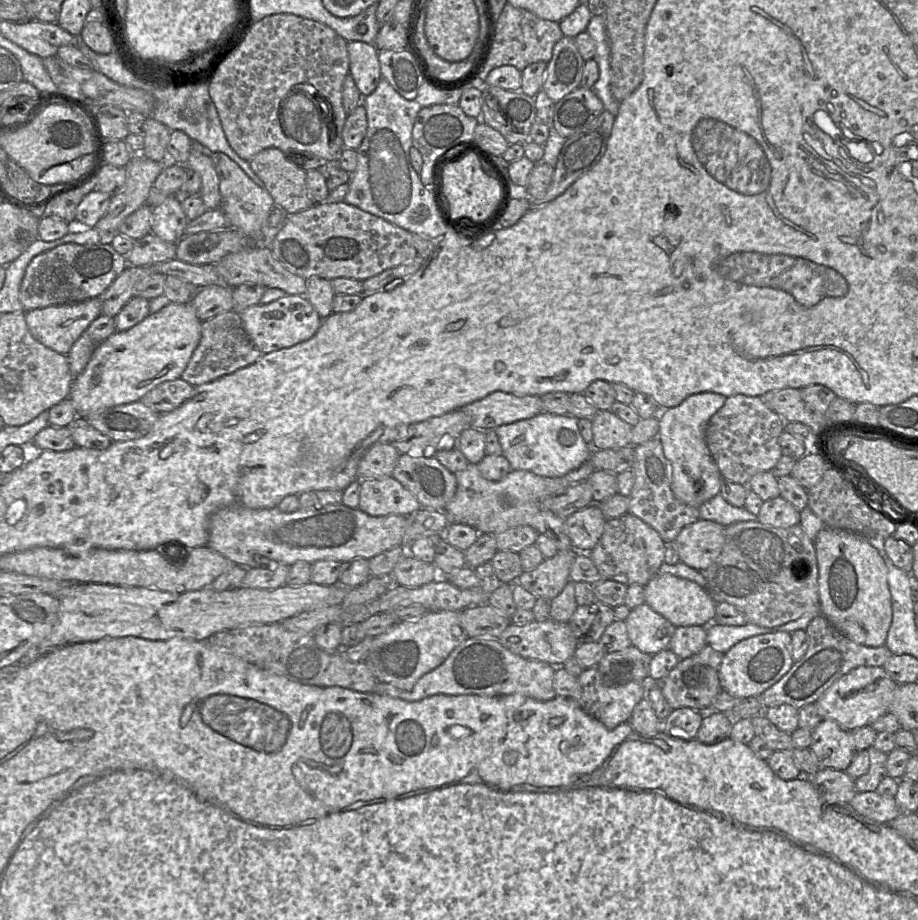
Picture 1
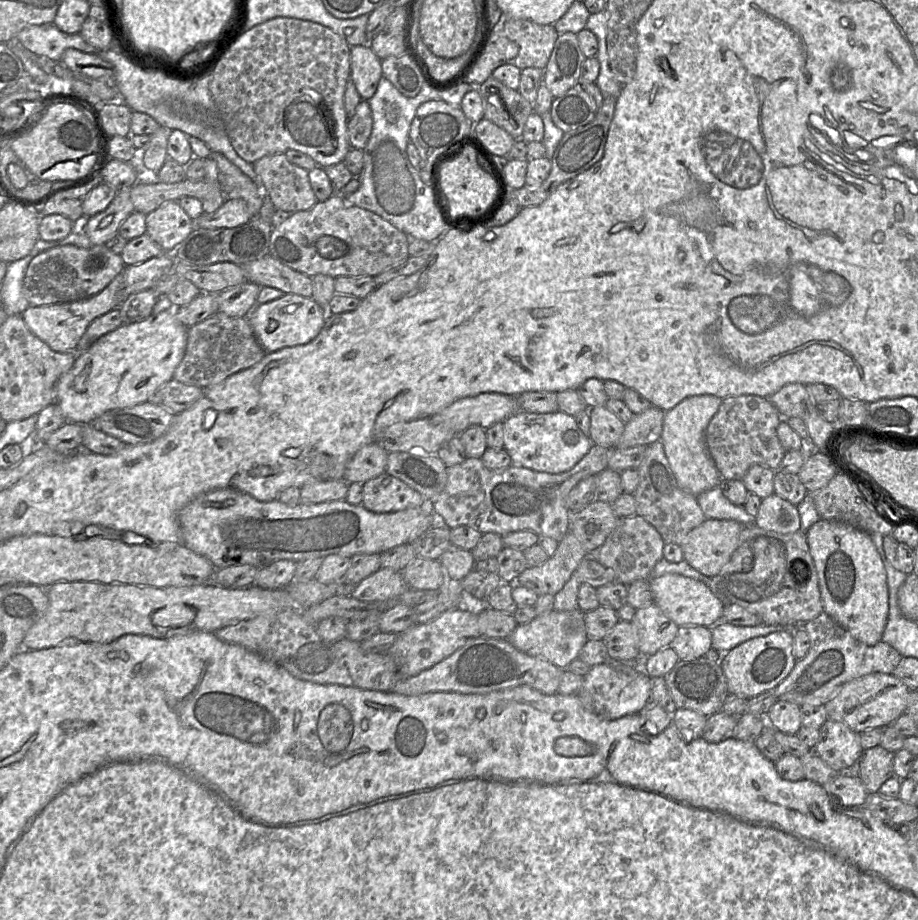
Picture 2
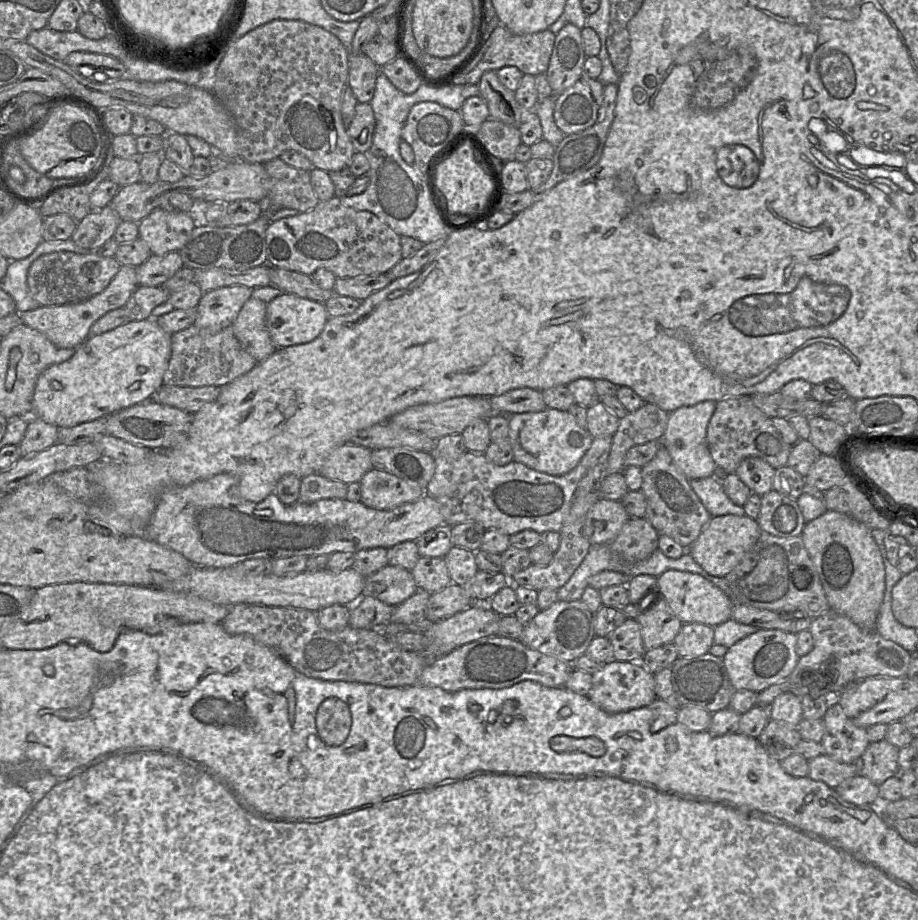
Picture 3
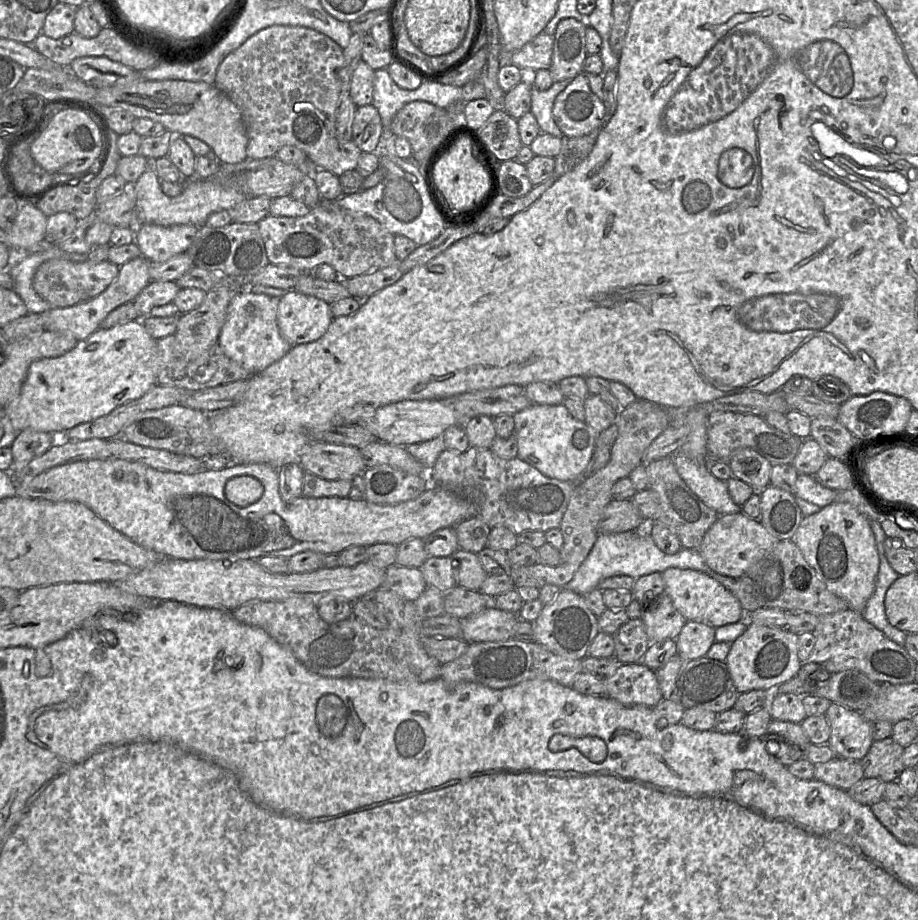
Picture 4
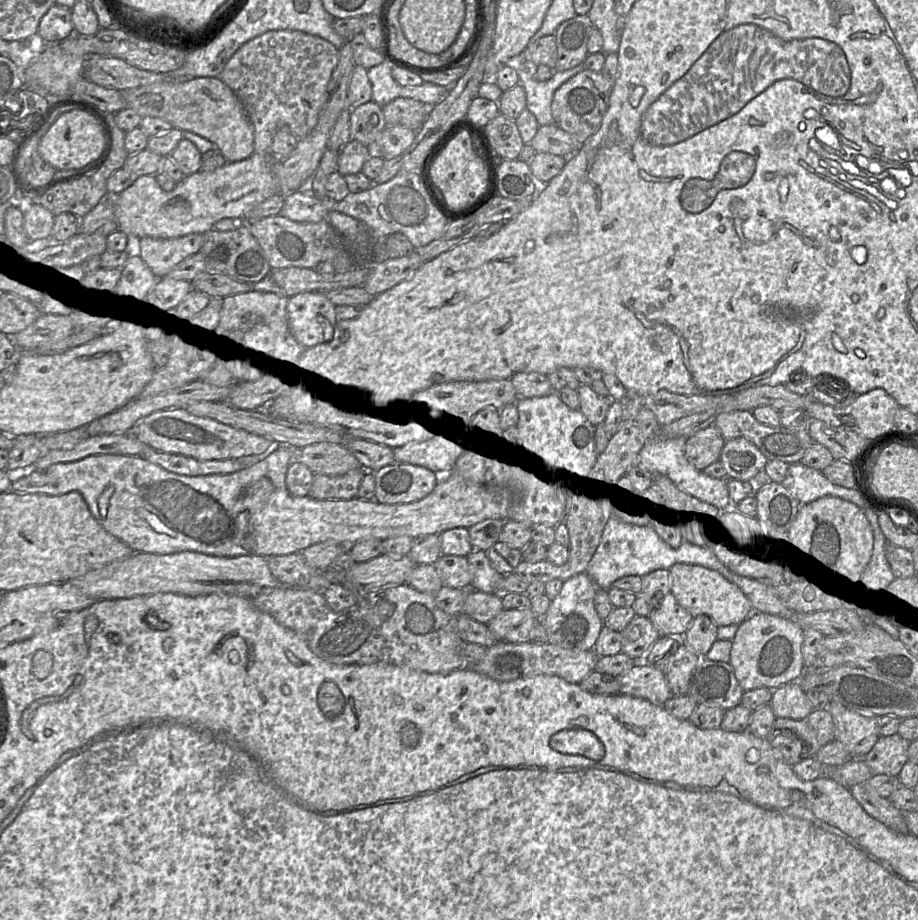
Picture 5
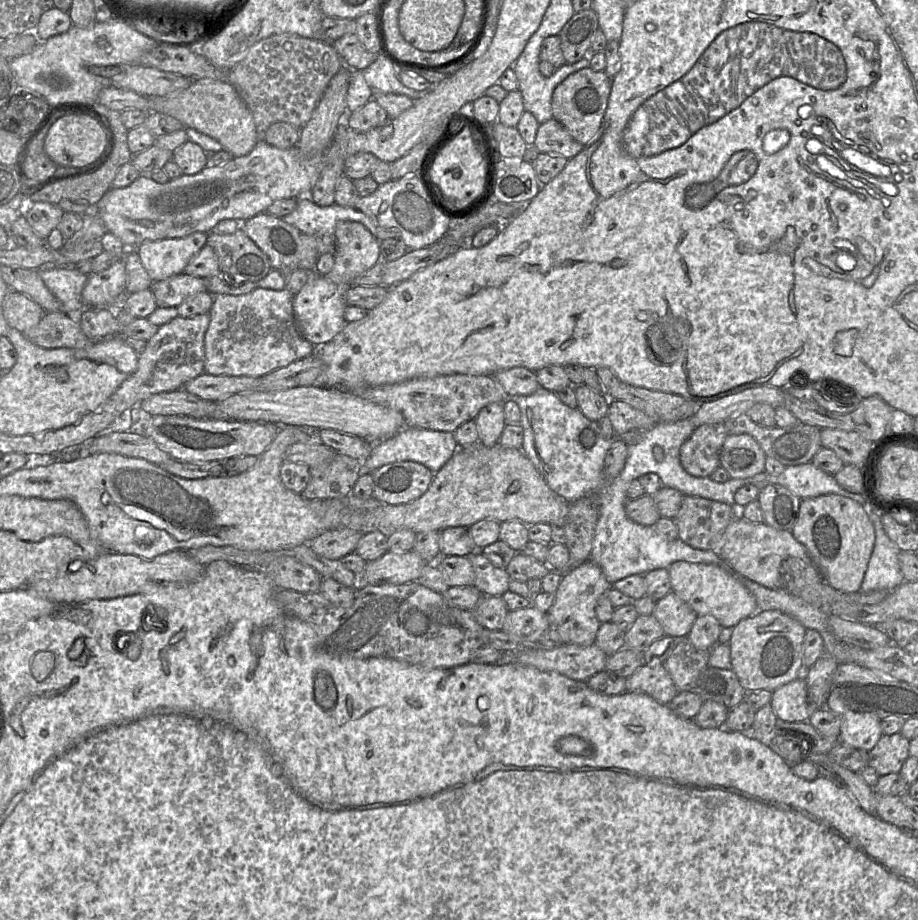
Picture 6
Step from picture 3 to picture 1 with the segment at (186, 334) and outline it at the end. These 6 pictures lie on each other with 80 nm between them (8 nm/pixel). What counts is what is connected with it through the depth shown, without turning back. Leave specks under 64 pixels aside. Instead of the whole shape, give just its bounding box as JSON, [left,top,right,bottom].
[180,311,262,387]

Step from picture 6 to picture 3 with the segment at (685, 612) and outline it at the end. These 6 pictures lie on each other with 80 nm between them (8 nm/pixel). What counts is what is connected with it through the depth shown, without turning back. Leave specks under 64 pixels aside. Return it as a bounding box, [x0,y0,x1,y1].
[635,595,683,651]

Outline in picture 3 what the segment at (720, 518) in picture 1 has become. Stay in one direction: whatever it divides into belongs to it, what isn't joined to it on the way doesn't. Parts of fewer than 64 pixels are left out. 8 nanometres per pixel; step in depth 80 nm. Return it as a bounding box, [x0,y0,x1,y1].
[689,476,745,517]

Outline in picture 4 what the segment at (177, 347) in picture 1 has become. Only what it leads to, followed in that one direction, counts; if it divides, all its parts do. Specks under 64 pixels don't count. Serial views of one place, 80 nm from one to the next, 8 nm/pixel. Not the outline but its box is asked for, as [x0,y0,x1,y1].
[3,320,158,439]

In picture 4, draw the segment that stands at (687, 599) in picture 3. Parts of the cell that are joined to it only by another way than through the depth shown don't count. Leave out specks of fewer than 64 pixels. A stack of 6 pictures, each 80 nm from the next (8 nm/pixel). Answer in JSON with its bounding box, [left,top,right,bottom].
[662,568,745,628]

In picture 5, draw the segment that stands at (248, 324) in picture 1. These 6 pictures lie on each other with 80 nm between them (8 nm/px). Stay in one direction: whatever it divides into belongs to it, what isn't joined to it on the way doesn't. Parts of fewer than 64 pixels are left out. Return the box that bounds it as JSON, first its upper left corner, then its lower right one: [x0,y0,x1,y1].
[287,292,336,347]

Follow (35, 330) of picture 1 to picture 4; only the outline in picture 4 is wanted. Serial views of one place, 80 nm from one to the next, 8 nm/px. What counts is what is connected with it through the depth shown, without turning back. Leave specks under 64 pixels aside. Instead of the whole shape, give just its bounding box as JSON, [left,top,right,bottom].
[41,256,151,341]

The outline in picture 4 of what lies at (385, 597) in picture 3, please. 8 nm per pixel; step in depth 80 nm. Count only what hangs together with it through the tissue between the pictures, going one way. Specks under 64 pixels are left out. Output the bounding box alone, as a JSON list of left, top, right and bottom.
[380,564,427,601]

